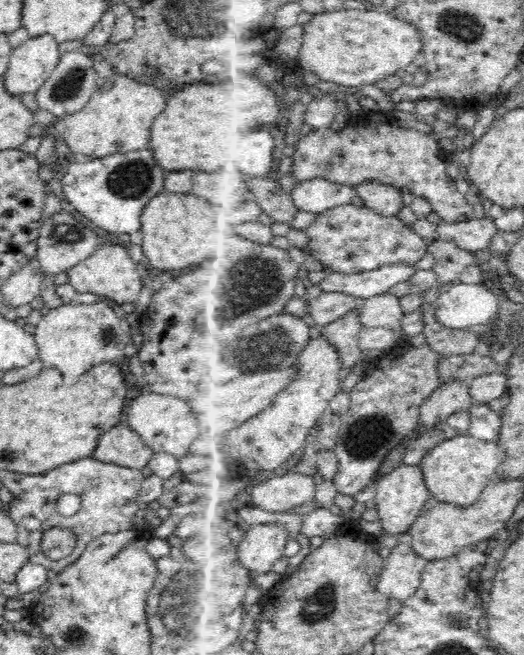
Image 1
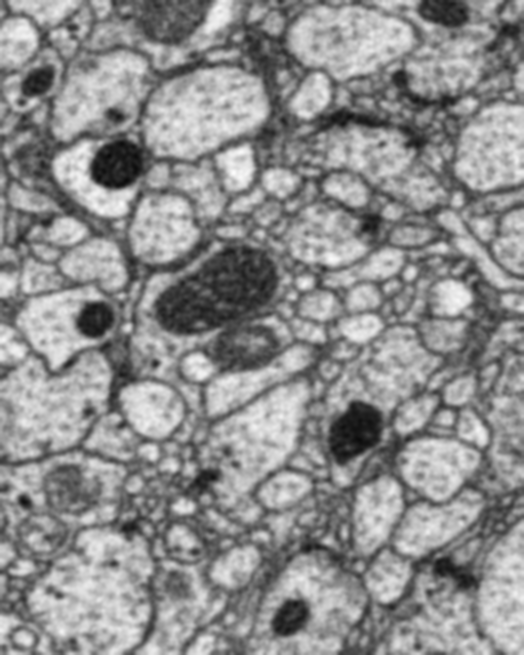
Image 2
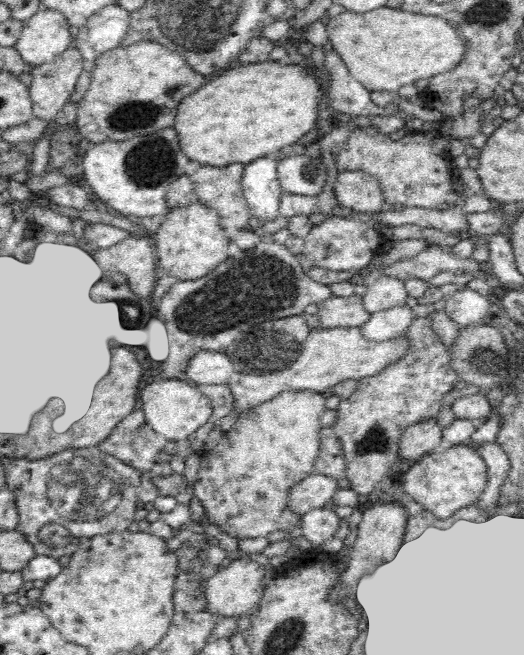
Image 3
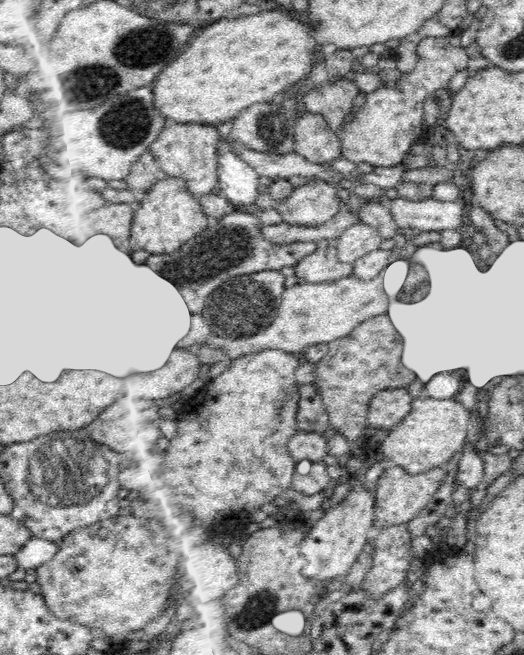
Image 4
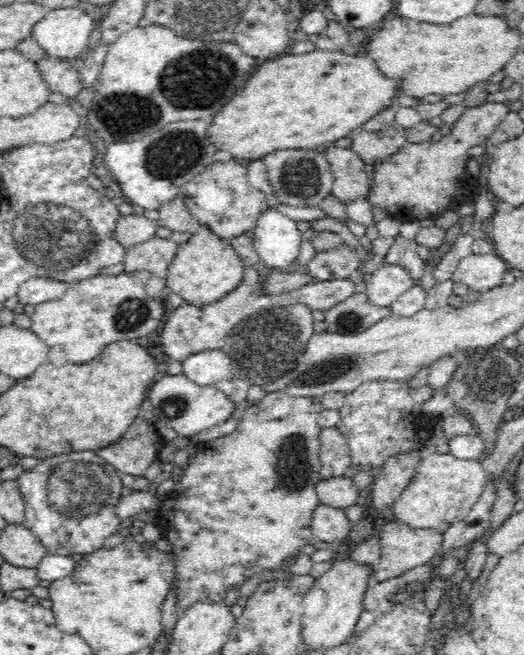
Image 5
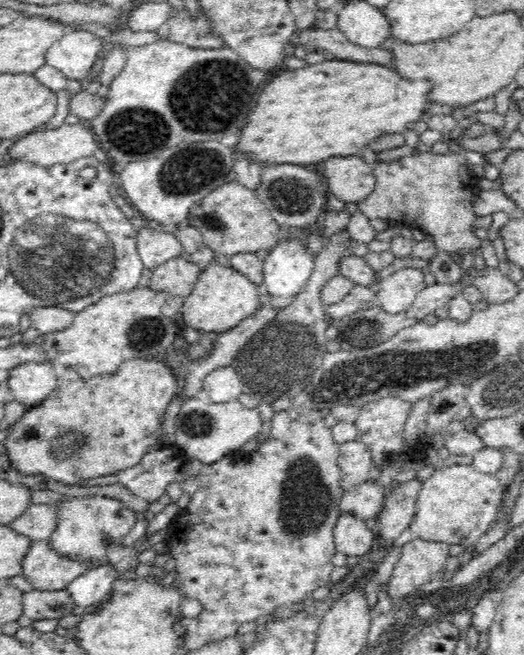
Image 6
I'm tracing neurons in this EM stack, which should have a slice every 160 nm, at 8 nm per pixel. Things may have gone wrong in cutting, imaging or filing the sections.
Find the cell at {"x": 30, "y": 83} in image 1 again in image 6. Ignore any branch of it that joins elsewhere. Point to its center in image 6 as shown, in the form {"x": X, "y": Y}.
{"x": 74, "y": 56}

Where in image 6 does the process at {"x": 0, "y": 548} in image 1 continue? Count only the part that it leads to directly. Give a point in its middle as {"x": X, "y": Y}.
{"x": 50, "y": 572}

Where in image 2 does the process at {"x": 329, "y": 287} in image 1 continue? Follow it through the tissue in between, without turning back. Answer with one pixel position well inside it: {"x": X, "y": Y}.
{"x": 387, "y": 262}

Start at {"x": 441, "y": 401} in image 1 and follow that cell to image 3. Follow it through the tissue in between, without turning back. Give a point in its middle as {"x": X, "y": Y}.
{"x": 419, "y": 440}

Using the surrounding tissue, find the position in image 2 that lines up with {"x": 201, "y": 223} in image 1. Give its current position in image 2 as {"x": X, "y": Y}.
{"x": 177, "y": 211}

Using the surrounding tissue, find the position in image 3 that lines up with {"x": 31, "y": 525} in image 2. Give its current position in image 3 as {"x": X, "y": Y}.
{"x": 45, "y": 526}

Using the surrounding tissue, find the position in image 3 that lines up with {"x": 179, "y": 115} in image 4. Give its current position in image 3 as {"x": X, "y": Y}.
{"x": 213, "y": 151}

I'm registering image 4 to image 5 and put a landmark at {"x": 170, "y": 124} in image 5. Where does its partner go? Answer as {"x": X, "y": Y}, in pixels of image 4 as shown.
{"x": 130, "y": 88}

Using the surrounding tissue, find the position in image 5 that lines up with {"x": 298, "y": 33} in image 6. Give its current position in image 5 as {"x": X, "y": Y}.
{"x": 296, "y": 16}

